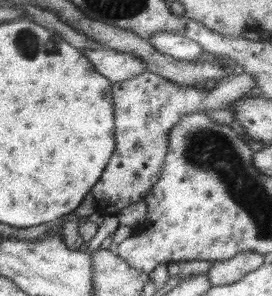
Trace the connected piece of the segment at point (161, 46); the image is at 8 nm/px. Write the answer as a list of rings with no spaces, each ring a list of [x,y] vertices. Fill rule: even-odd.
[[[171,31],[158,32],[151,35],[149,42],[162,53],[179,60],[198,61],[205,50],[200,44]]]

